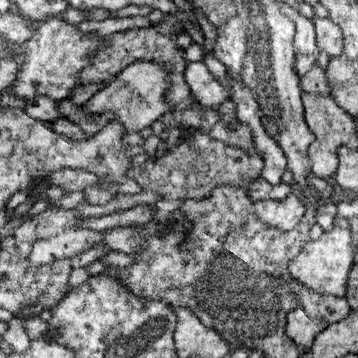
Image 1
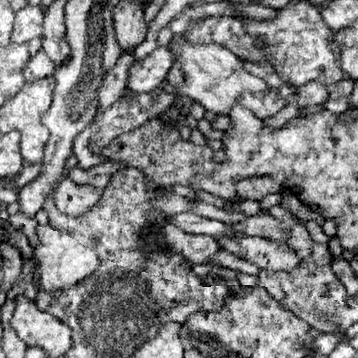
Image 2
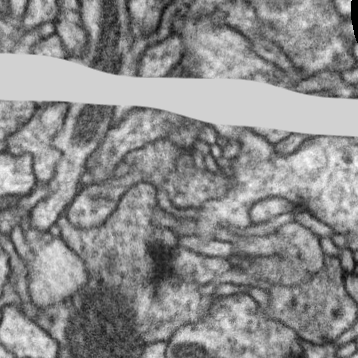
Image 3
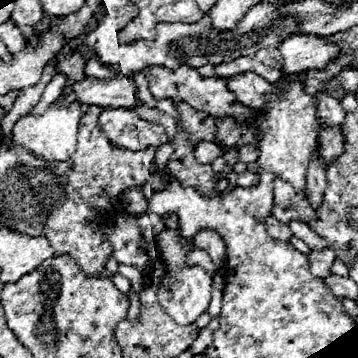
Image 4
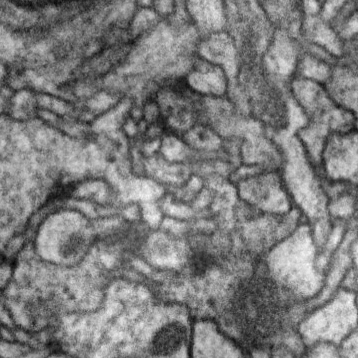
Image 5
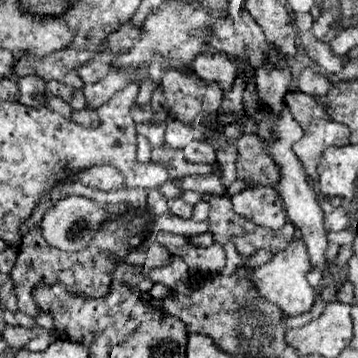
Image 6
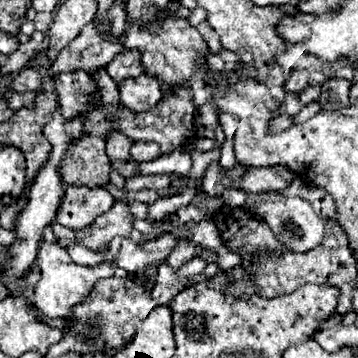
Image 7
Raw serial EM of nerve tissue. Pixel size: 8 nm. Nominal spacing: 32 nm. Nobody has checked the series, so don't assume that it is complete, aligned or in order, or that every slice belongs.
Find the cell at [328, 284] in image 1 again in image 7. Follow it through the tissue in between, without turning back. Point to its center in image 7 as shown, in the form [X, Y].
[64, 285]

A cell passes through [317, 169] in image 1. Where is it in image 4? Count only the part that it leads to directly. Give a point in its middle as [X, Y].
[154, 6]

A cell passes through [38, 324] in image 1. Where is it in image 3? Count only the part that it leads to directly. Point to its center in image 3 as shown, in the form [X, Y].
[317, 355]

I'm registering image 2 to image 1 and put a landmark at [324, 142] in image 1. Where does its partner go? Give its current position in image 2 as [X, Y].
[33, 128]

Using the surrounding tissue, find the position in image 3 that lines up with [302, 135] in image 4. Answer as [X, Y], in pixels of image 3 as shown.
[219, 37]

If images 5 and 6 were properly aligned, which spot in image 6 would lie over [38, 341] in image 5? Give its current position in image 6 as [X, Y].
[44, 327]

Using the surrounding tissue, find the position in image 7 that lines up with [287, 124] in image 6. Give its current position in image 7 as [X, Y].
[57, 123]

